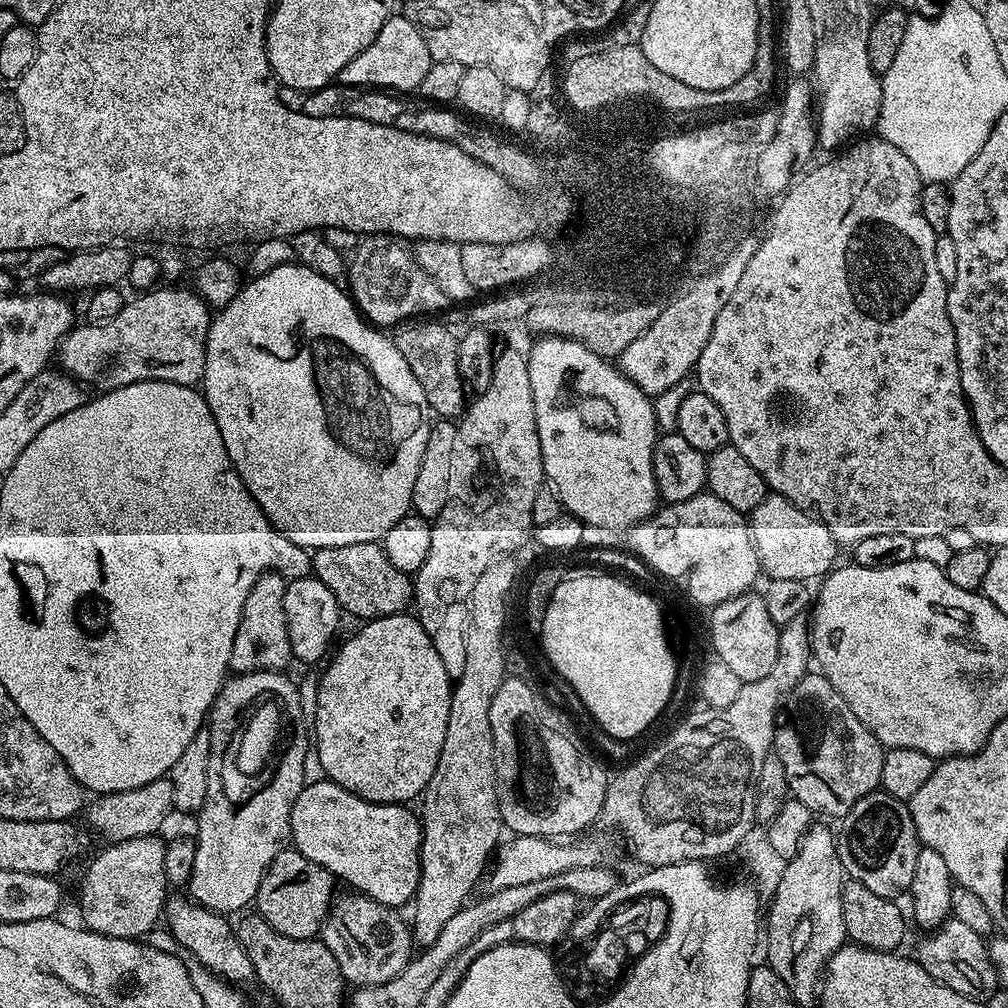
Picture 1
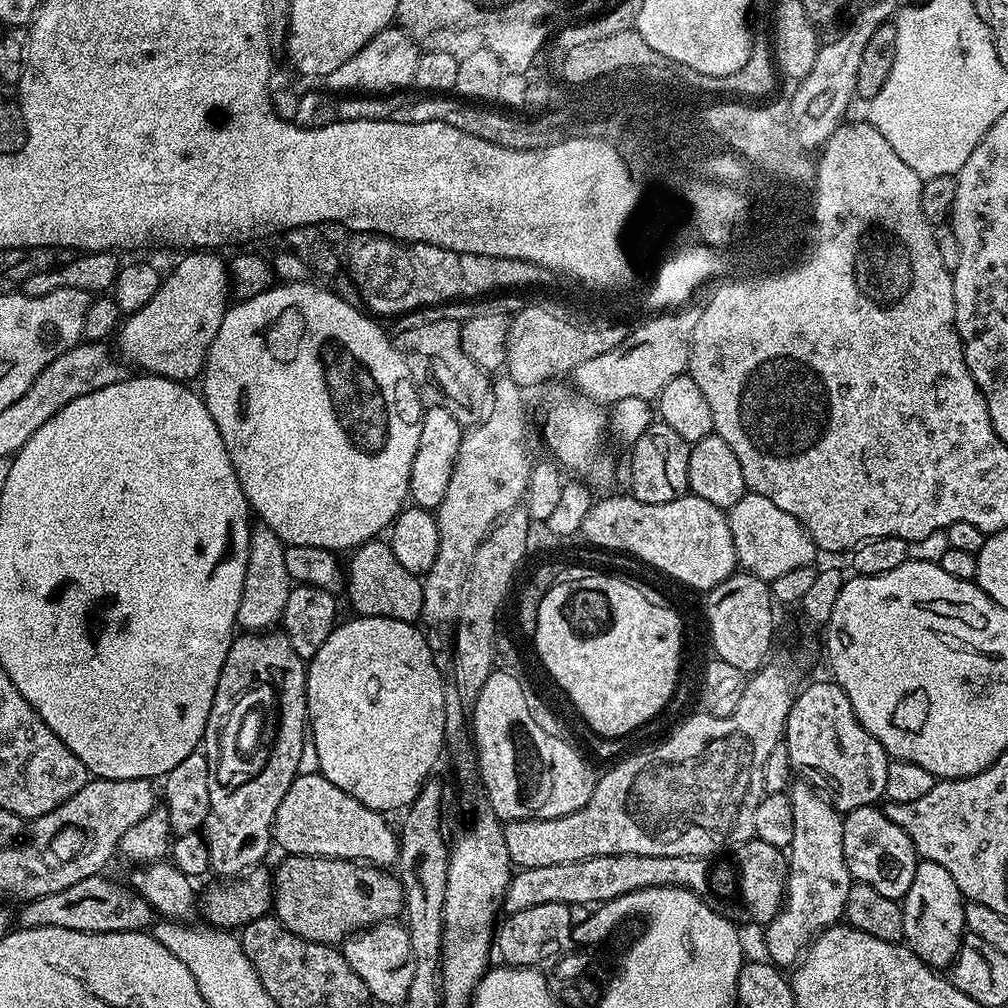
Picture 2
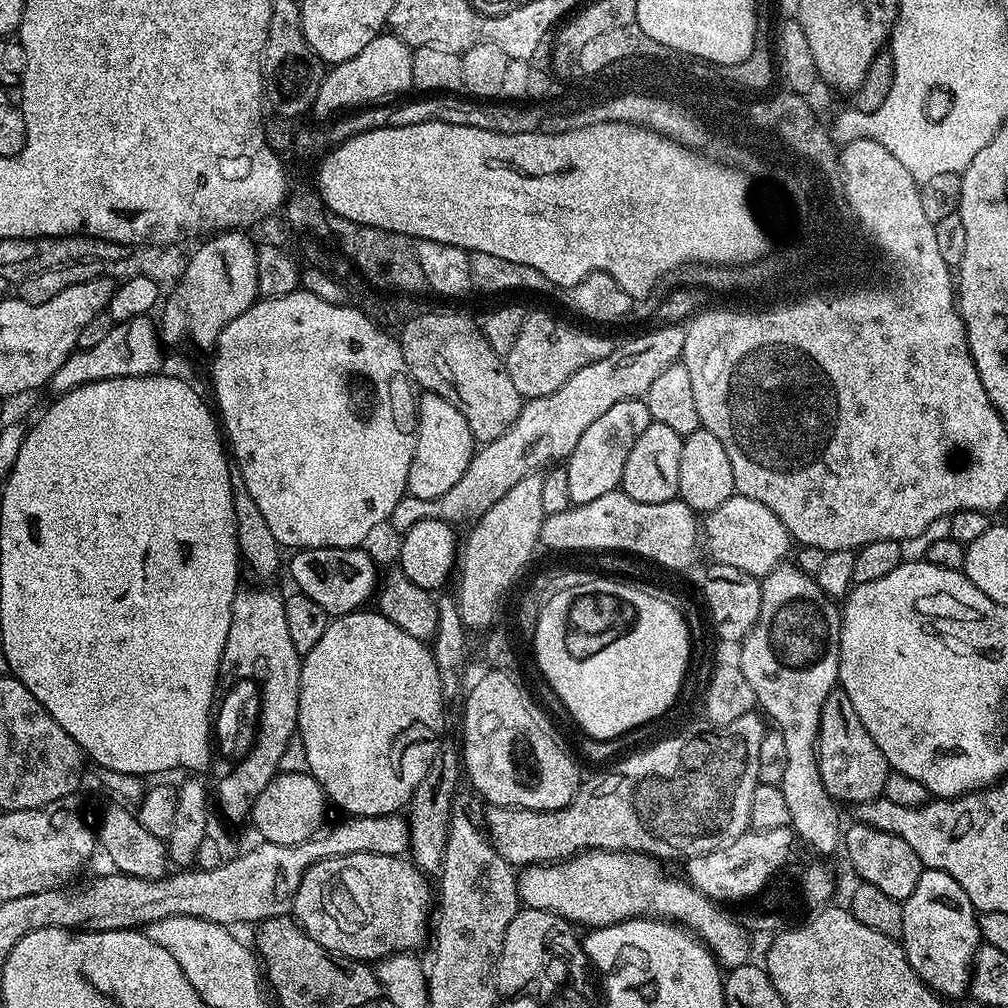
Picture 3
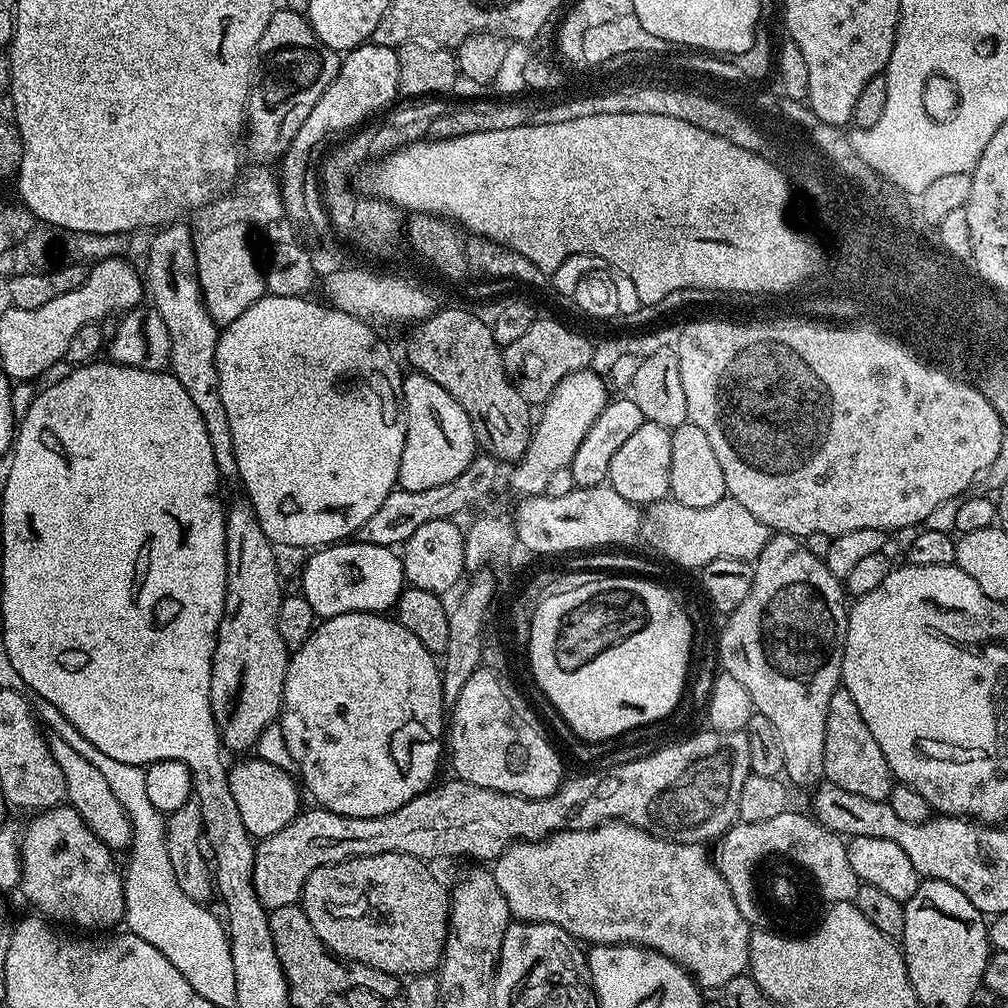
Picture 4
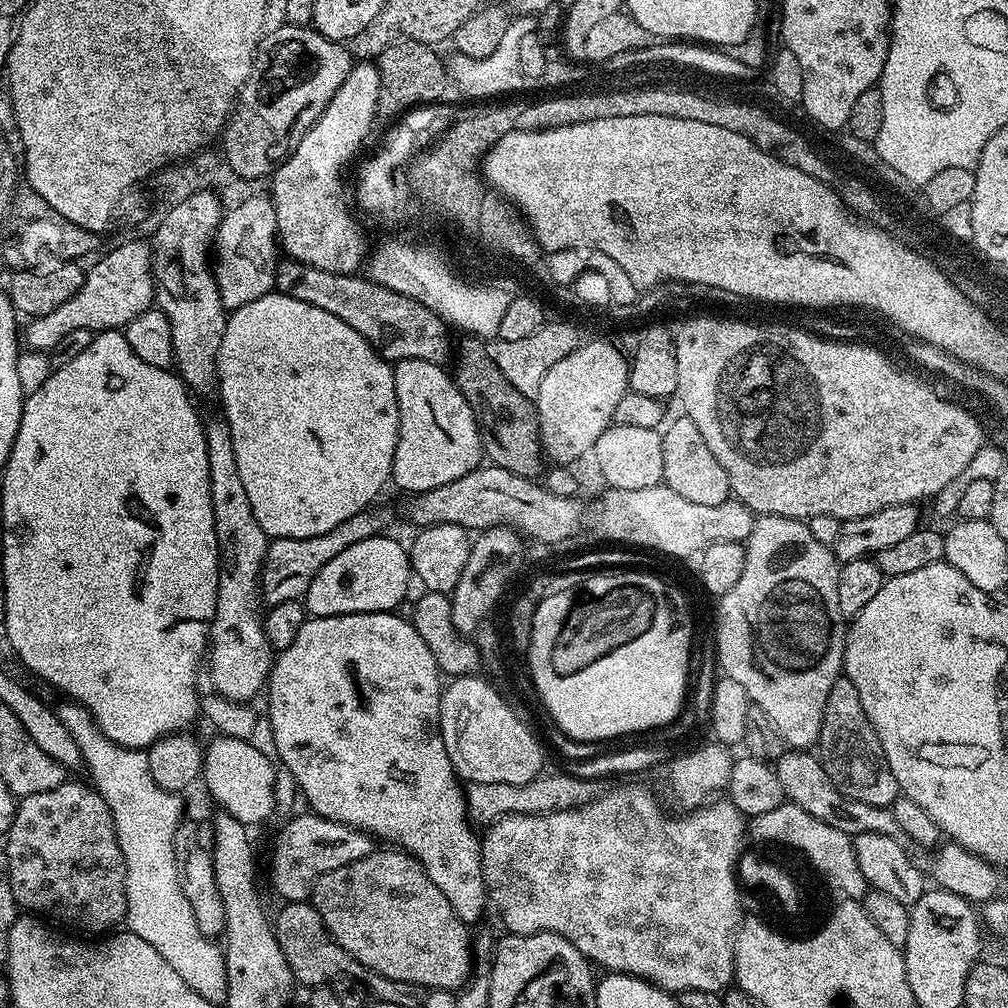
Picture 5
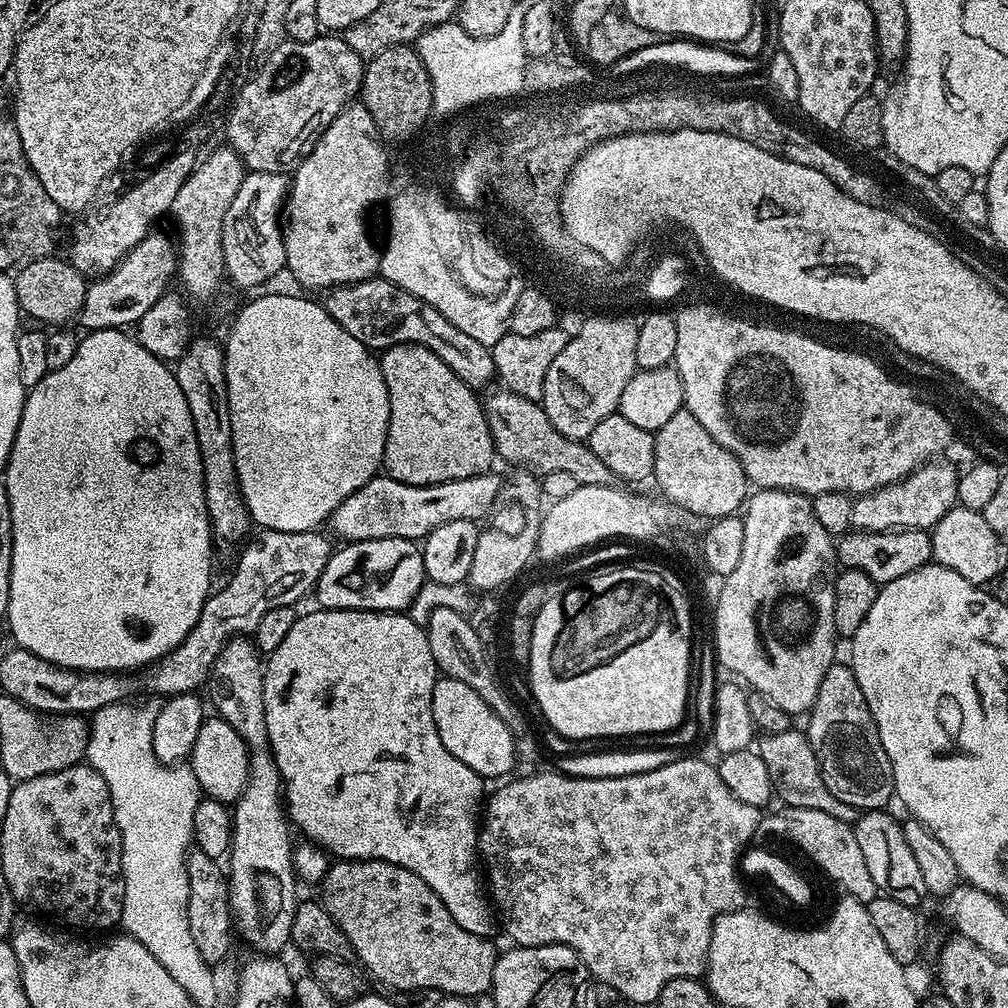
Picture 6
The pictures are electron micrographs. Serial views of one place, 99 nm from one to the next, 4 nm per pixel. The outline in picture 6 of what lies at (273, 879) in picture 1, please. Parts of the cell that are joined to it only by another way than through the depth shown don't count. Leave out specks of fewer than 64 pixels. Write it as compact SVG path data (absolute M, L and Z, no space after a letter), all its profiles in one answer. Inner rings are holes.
M337 859L318 891L338 932L348 939L355 959L366 972L368 967L369 977L381 980L388 990L429 988L465 998L491 993L498 948L489 937L462 930L442 898L418 874L381 860Z

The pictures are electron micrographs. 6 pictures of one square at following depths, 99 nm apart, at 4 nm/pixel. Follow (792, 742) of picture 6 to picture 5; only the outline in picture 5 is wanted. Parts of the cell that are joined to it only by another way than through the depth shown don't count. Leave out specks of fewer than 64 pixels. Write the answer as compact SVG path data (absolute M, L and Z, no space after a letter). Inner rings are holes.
M785 750L774 762L787 803L802 806L802 810L806 810L806 814L814 814L818 822L826 822L826 826L834 826L834 830L842 830L842 834L853 838L858 834L886 834L895 840L901 839L902 833L898 822L894 822L891 807L879 808L854 798L846 798L846 794L832 785L819 759L815 755L808 755L812 754L804 750Z

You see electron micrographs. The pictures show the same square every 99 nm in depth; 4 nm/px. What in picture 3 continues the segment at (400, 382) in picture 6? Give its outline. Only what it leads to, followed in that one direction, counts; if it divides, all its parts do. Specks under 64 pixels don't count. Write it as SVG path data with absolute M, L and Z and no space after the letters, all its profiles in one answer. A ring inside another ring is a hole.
M424 392L416 405L416 445L414 458L410 462L407 495L414 498L438 498L438 494L446 494L446 490L450 490L450 486L454 486L454 482L458 482L458 478L466 474L466 466L470 466L473 455L474 441L466 418L462 418L459 410L446 402L446 398L436 392Z

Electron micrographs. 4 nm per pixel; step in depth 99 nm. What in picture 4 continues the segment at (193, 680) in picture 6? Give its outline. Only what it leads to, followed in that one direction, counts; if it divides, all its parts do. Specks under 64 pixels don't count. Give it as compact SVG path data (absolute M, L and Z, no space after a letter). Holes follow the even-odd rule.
M480 454L472 461L470 467L462 470L462 474L458 474L458 478L442 486L430 486L430 490L406 490L397 487L388 495L386 502L378 506L370 522L366 522L357 530L354 534L355 539L362 544L377 544L390 549L403 546L410 538L410 534L418 530L418 526L426 526L426 522L435 520L452 520L459 512L464 512L467 508L474 507L479 500L486 499L496 484L496 467L498 464L493 457Z

